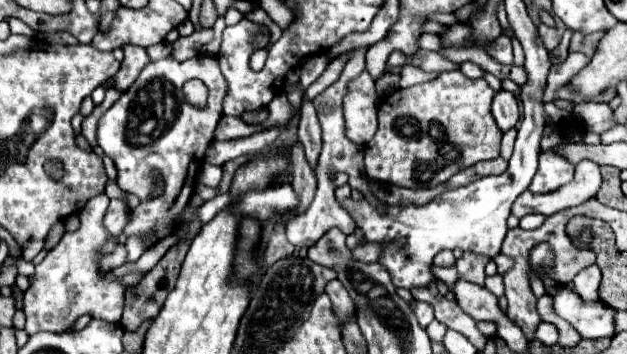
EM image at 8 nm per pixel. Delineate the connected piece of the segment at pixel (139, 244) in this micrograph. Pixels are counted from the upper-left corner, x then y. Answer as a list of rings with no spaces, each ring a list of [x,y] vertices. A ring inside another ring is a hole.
[[[128,238],[128,242],[126,242],[126,252],[128,252],[126,263],[138,260],[146,250],[148,250],[148,244],[142,238]]]

